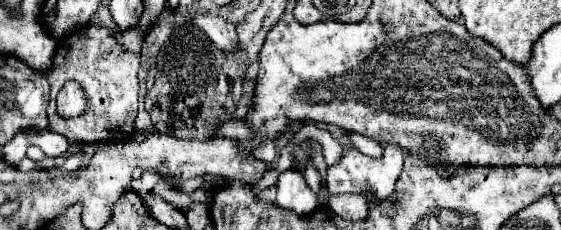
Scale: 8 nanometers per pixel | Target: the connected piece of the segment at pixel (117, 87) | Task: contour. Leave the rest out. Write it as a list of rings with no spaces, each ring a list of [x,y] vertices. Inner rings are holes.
[[[84,26],[68,38],[62,38],[54,56],[52,68],[46,72],[52,96],[48,106],[50,130],[68,138],[68,142],[96,144],[116,138],[128,138],[134,132],[134,118],[137,116],[139,98],[138,68],[140,68],[140,48],[144,40],[144,30],[112,32],[102,26]],[[66,80],[74,80],[86,94],[88,106],[84,118],[60,118],[56,112],[56,94]]]

